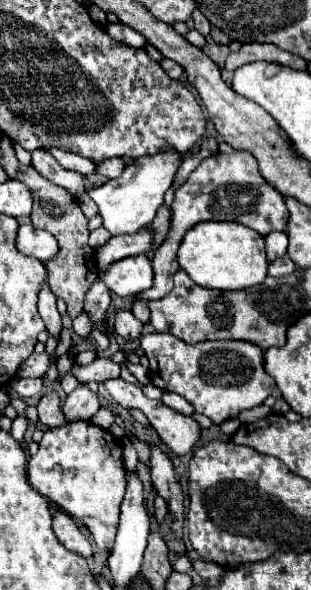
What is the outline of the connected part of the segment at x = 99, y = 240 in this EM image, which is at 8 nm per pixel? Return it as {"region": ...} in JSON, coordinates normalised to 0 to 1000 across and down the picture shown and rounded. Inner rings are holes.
{"region":[[[325,385],[325,388],[305,388],[305,392],[293,392],[293,402],[286,402],[286,415],[312,425],[318,419],[331,419],[338,412],[344,412],[344,405],[350,405],[357,398],[350,398],[350,392],[338,392],[338,385]]]}

